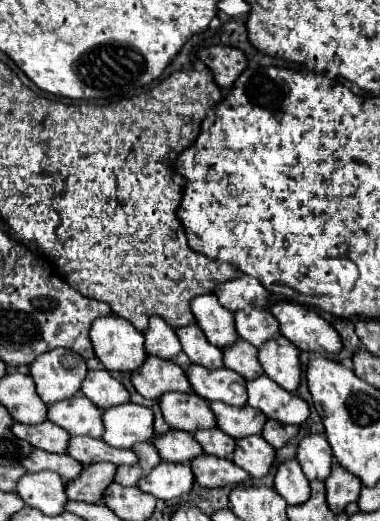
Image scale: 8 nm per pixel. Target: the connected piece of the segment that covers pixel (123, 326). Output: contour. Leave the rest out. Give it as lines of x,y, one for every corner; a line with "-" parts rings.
97,318
89,336
97,358
109,372
133,372
147,360
143,332
125,322
125,318

